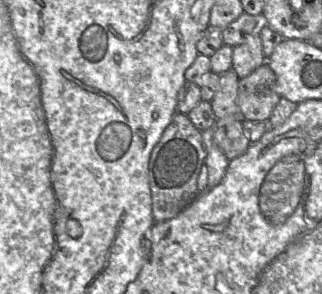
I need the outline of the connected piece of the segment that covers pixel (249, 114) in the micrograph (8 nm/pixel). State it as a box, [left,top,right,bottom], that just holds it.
[238,62,281,122]

